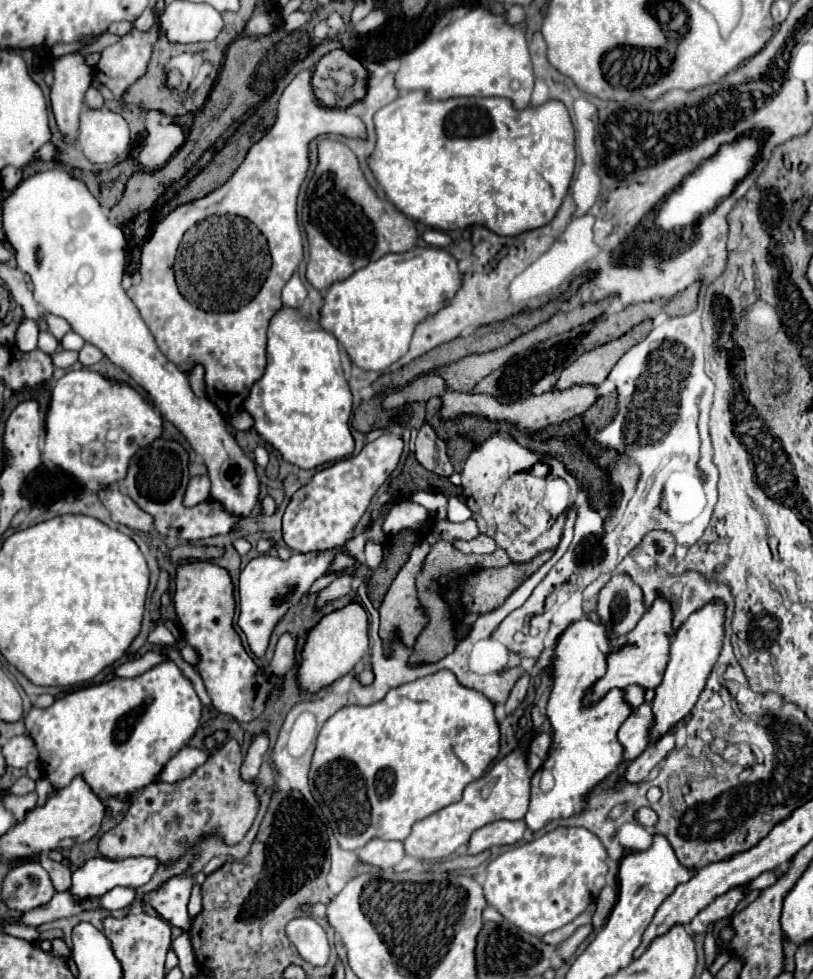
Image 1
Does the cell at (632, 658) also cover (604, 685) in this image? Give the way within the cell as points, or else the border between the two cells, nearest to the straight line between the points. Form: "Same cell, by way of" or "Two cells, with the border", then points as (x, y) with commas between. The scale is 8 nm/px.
Same cell, by way of (617, 671)

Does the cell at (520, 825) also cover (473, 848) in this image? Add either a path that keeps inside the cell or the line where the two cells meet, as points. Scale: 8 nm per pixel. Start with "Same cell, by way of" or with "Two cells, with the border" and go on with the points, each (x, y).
Same cell, by way of (508, 826)

